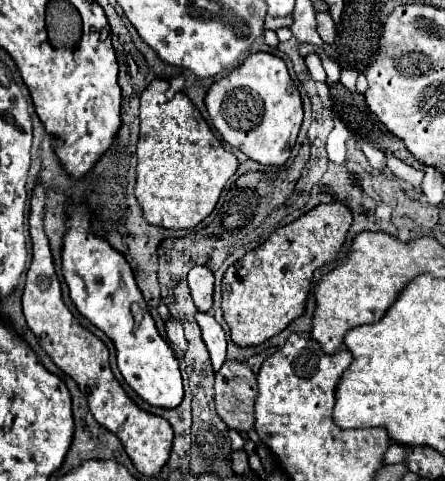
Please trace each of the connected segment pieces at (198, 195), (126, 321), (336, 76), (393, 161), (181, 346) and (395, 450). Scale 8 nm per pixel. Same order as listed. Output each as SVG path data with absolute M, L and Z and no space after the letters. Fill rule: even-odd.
M154 79L140 95L140 137L136 145L136 197L144 209L144 219L150 225L158 225L164 229L190 229L212 213L226 181L234 175L238 167L238 159L222 145L222 141L214 137L208 123L200 117L190 99L184 93L174 93L174 97L168 99L168 89L168 81Z
M68 201L66 207L66 233L62 239L62 275L70 287L70 299L76 309L102 329L116 347L116 363L124 381L150 405L174 409L182 403L184 387L178 367L178 359L172 347L160 337L154 319L146 311L142 293L134 283L128 261L110 243L92 233L92 211L82 205ZM138 303L144 309L140 321L134 319L130 307Z
M320 57L322 59L322 65L324 65L324 69L326 69L326 73L328 73L328 79L326 79L326 85L330 87L330 85L334 85L334 83L338 83L340 81L340 69L338 69L338 63L334 63L332 59L328 59L328 57Z
M384 151L384 157L386 157L386 165L388 165L388 169L390 169L398 179L402 179L402 181L410 183L412 187L420 187L420 185L422 185L424 171L420 171L420 169L414 169L414 167L410 167L410 165L406 165L404 161L396 159L390 151Z
M170 317L170 319L166 321L166 335L168 335L170 343L172 343L172 345L174 345L178 351L186 353L186 339L184 339L184 329L182 329L182 323L180 323L178 319Z
M392 443L392 445L386 449L386 453L382 455L382 465L402 463L402 461L404 461L404 449L406 449L406 447L402 447L402 445L398 445L398 443Z

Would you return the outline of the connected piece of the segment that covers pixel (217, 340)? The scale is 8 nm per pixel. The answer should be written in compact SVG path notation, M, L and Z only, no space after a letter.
M198 313L196 321L198 321L200 329L202 329L202 339L204 339L206 347L208 347L212 367L214 367L214 371L220 371L220 367L222 367L222 363L226 359L226 335L224 335L224 329L220 327L220 323L212 315L206 315L206 313Z

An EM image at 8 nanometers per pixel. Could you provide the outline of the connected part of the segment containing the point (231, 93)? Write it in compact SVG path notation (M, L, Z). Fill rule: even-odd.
M252 53L248 55L234 71L230 71L226 77L212 83L212 87L206 91L204 97L208 115L212 119L212 125L220 133L220 137L230 145L246 153L250 159L262 163L262 165L284 165L290 157L290 151L296 143L300 123L302 123L302 101L300 93L290 79L286 63L270 53Z

